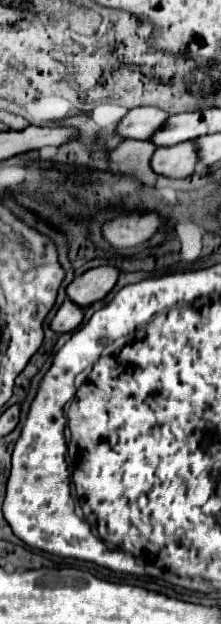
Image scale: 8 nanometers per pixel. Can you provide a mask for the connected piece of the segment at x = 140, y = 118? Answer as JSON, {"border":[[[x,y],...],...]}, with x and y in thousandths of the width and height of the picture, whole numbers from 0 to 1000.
{"border":[[[615,171],[543,194],[534,213],[561,223],[679,223],[751,194],[760,181],[724,171]]]}

